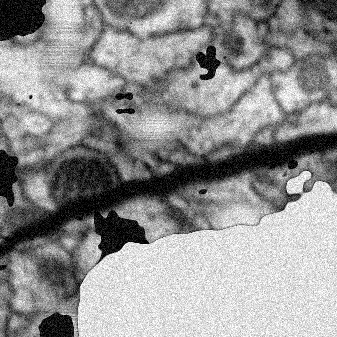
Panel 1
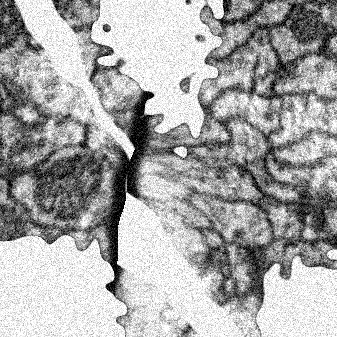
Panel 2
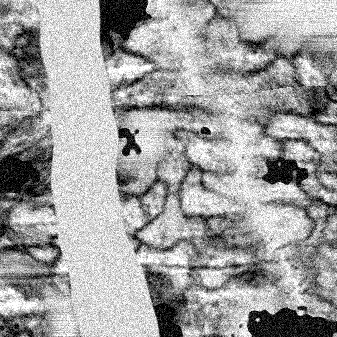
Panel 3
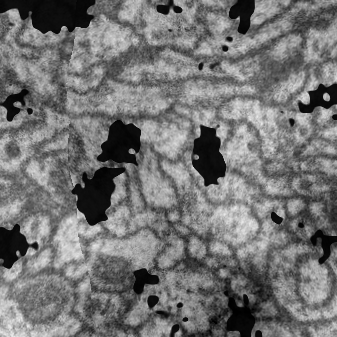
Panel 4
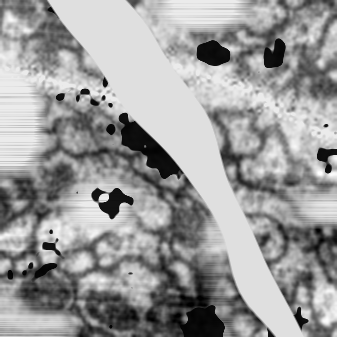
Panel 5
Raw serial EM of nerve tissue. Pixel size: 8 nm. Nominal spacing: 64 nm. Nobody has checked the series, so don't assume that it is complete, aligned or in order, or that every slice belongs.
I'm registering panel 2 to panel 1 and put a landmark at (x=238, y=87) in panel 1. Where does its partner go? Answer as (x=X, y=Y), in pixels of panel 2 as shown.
(x=233, y=39)

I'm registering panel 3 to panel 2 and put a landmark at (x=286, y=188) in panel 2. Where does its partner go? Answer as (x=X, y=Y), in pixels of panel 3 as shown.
(x=332, y=192)

